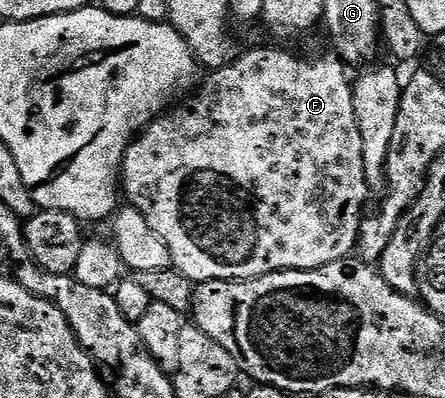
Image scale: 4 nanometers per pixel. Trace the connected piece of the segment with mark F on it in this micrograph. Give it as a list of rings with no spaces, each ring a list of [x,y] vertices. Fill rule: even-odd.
[[[253,50],[250,54],[234,57],[221,70],[214,70],[208,76],[205,87],[194,98],[186,100],[182,106],[174,105],[168,112],[154,117],[145,129],[129,143],[125,162],[121,166],[120,177],[128,205],[140,212],[163,236],[163,244],[173,257],[173,266],[194,284],[211,282],[214,278],[236,280],[258,278],[273,270],[318,270],[332,262],[348,258],[358,249],[361,219],[365,200],[369,196],[369,182],[363,160],[363,137],[360,124],[356,120],[353,103],[351,78],[345,75],[346,63],[336,56],[330,58],[296,58],[285,50]]]

